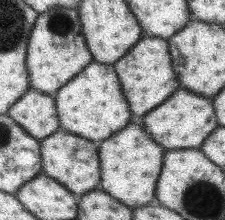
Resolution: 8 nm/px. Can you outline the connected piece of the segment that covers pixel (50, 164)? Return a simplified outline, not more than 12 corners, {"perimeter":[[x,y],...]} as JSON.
{"perimeter":[[59,128],[38,141],[40,173],[73,194],[99,187],[97,143]]}

